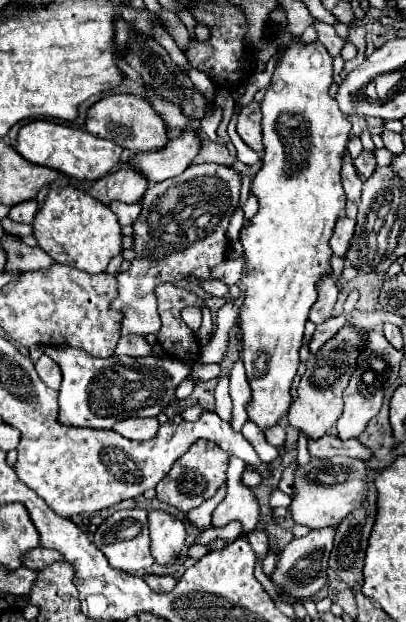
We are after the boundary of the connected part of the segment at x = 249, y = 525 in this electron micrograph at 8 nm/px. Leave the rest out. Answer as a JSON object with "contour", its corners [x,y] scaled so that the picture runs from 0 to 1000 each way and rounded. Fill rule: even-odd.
{"contour":[[[564,736],[559,756],[559,797],[525,823],[525,846],[544,849],[569,836],[589,836],[613,859],[638,836],[638,807],[618,785],[594,775],[594,762],[603,756],[603,743],[589,736]]]}

